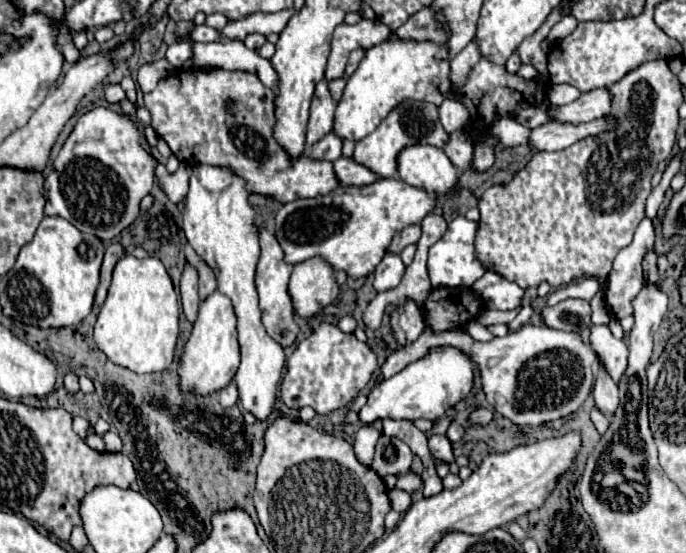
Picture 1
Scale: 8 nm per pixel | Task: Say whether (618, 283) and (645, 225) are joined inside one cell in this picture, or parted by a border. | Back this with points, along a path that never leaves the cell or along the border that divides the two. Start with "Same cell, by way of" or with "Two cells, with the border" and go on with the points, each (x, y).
Same cell, by way of (634, 254)

